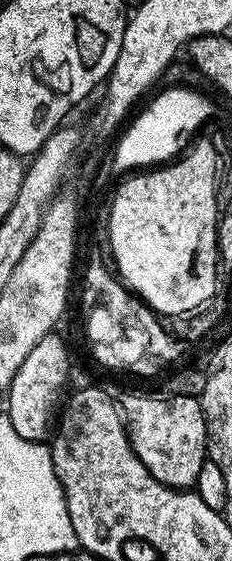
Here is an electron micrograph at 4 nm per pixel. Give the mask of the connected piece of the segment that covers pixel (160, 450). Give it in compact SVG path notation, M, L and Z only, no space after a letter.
M125 393L119 397L129 442L143 467L159 483L189 491L196 486L199 467L207 459L205 412L196 397L161 397L148 397L145 393Z

